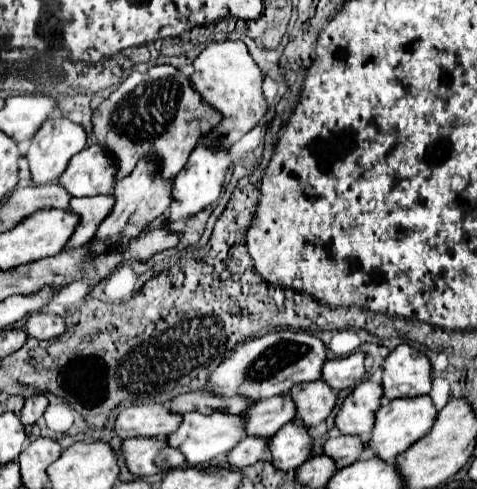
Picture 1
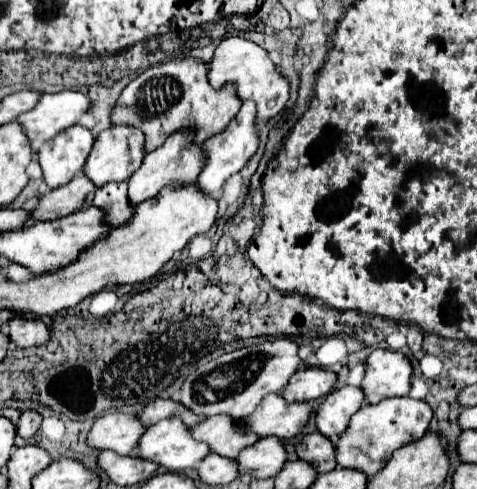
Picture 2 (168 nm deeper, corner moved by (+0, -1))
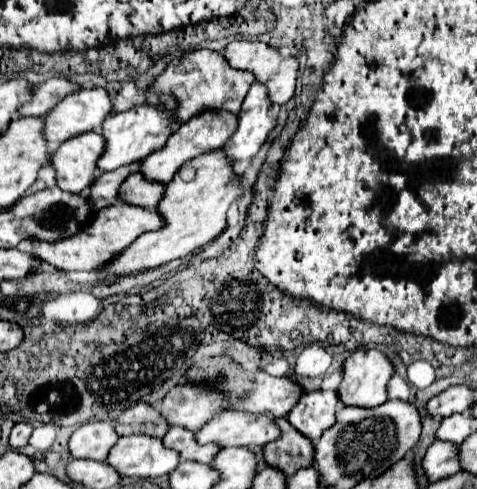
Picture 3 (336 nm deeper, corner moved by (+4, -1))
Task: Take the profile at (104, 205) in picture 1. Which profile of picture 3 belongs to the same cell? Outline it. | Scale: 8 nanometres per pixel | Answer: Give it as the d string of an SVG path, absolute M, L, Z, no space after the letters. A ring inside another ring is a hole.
M133 173L121 185L119 195L123 201L131 205L155 209L155 205L161 201L161 193L165 191L165 185L167 183L161 183L161 181L147 181L143 173Z

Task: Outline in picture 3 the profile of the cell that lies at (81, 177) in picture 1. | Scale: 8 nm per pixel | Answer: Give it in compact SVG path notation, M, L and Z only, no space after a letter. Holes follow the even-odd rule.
M159 95L157 103L141 103L129 111L109 115L103 123L103 135L107 139L107 147L105 147L103 157L97 163L99 169L115 171L133 161L141 161L149 153L161 149L165 145L165 141L171 137L171 133L177 129L175 109L177 109L177 101L173 97Z

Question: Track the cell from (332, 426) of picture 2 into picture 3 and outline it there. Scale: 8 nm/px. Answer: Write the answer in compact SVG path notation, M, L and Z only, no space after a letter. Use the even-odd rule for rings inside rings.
M337 391L303 393L297 405L287 413L287 421L313 443L335 423L335 413L343 407Z

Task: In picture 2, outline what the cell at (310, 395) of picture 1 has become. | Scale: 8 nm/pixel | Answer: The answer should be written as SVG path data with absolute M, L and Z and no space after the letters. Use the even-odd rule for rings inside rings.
M269 393L255 413L243 421L243 427L261 437L277 435L281 439L291 439L303 431L311 413L313 409L307 401L287 403L281 393Z

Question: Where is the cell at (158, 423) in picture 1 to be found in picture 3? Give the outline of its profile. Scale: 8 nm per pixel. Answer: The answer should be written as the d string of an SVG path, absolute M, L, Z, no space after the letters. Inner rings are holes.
M95 421L81 425L69 439L69 453L73 459L105 461L109 449L115 445L119 435L111 421Z

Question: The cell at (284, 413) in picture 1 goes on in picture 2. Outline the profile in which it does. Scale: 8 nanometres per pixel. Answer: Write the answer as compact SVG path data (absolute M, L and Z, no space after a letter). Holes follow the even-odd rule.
M221 415L209 417L191 429L195 439L209 443L211 451L223 457L237 457L241 449L261 439L253 437L253 433L245 433L245 429L241 429L241 423L233 421L233 417L221 417Z

